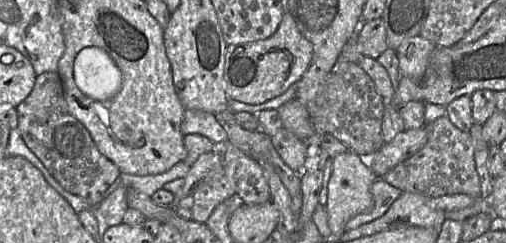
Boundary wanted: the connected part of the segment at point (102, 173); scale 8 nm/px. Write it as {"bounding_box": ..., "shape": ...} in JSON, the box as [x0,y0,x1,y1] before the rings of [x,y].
{"bounding_box":[16,73,121,207],"shape":[[[58,73],[37,75],[31,93],[16,111],[23,141],[52,176],[68,192],[83,198],[91,207],[98,206],[121,171],[100,153],[86,127],[69,112]]]}

